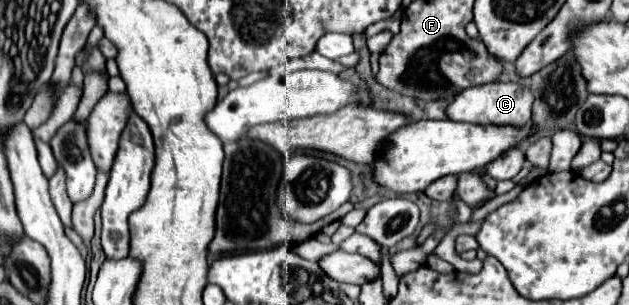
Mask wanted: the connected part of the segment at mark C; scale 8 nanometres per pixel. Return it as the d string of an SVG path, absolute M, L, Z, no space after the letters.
M492 82L474 88L466 88L460 92L446 108L446 116L452 122L470 122L470 124L494 124L494 126L514 126L524 128L530 124L534 96L526 86L518 86L512 82Z

